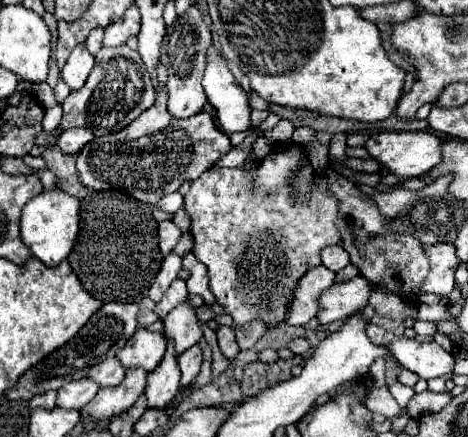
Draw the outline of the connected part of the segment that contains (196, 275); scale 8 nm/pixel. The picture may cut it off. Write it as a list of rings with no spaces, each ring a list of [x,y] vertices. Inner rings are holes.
[[[188,252],[188,254],[184,256],[184,264],[182,264],[182,266],[190,272],[188,292],[202,296],[206,304],[214,302],[214,294],[212,294],[210,288],[208,288],[208,270],[206,270],[206,266],[204,266],[202,262],[198,262],[192,252]]]

